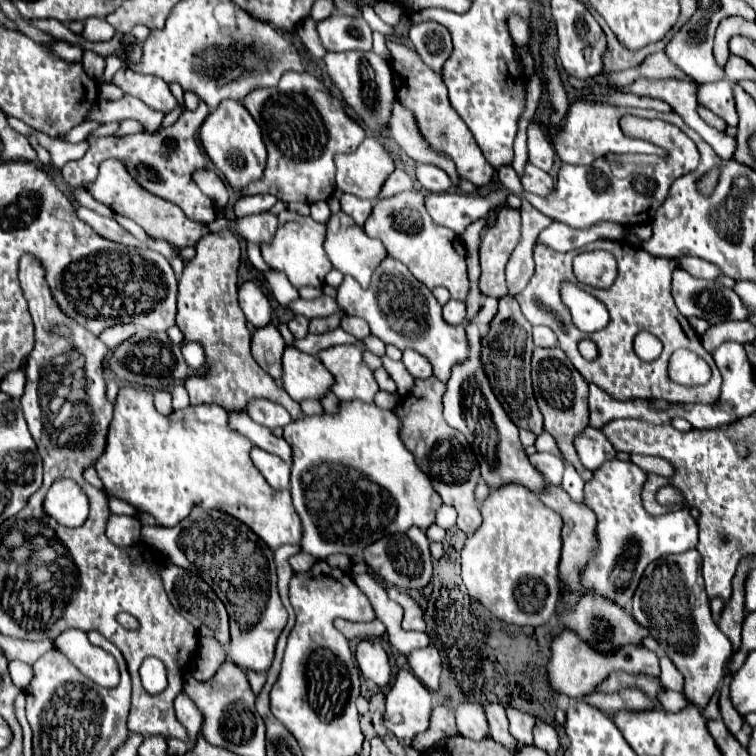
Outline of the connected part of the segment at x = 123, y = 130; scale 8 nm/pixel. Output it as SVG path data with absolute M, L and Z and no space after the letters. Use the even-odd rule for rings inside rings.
M125 120L121 123L118 132L116 132L116 136L124 136L127 134L135 134L139 132L143 132L143 126L135 121L135 120Z

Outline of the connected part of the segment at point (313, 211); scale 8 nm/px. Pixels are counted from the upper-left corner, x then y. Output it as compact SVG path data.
M316 202L310 206L310 216L318 222L326 222L330 218L330 208L326 202Z

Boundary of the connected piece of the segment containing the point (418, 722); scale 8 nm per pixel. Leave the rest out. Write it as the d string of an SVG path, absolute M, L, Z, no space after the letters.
M400 668L386 694L384 726L394 732L402 744L410 746L412 738L428 728L430 710L430 690L426 690L410 670Z

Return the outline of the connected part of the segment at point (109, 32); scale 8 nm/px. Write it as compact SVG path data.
M88 18L86 24L84 24L82 36L88 38L88 40L94 40L94 42L100 42L100 40L104 40L102 32L106 32L106 38L114 36L114 28L106 20L102 20L102 18Z

